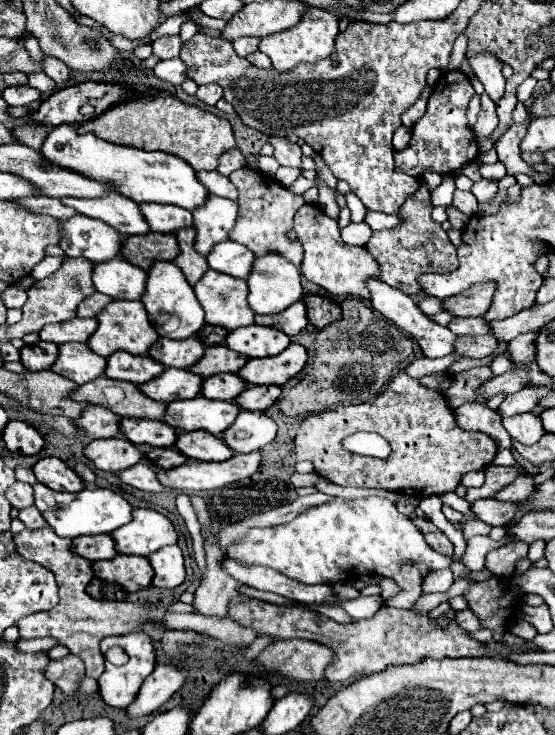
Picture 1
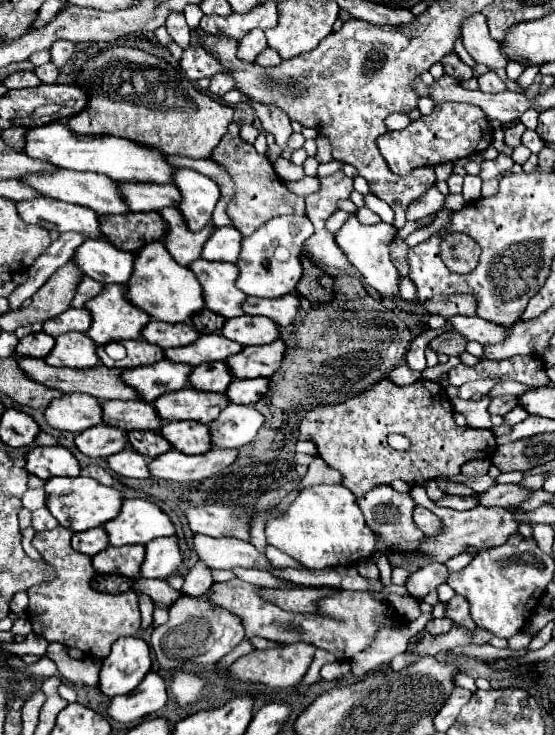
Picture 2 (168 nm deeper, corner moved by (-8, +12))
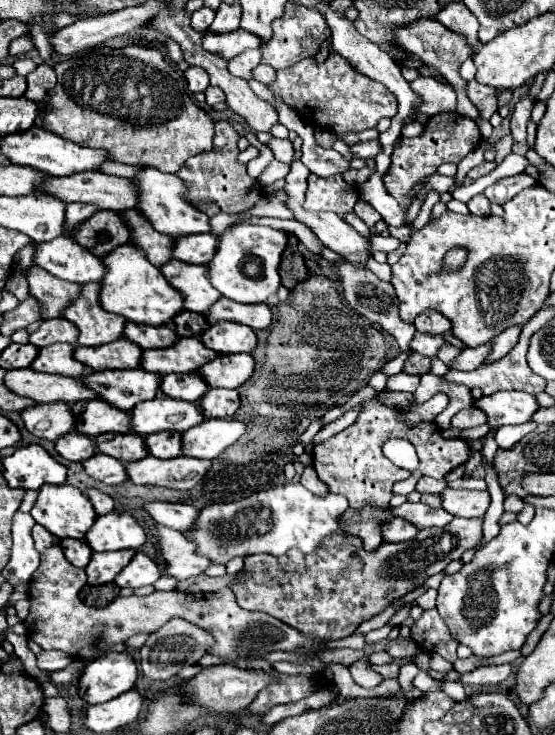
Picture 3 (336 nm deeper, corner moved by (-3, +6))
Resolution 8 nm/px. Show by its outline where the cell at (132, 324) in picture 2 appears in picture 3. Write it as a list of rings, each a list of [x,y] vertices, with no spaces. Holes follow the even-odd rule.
[[[88,282],[82,284],[80,288],[82,288],[80,296],[62,310],[62,318],[70,320],[80,330],[78,344],[100,346],[118,340],[122,336],[122,326],[126,324],[126,320],[118,314],[102,310],[98,302],[100,284]]]

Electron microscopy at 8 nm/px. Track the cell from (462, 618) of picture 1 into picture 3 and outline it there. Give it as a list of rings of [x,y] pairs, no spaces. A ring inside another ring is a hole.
[[[436,608],[424,610],[422,616],[412,624],[410,634],[412,634],[412,640],[420,646],[420,650],[424,648],[430,654],[440,654],[448,662],[456,660],[458,642],[450,638],[450,632],[446,630],[446,624],[442,622],[442,618],[438,618]]]

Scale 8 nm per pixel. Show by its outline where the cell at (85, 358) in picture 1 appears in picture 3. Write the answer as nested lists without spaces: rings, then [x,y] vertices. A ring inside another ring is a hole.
[[[50,344],[38,350],[38,356],[30,364],[30,368],[36,372],[78,378],[84,374],[84,366],[82,362],[74,360],[72,352],[74,348],[70,344]]]

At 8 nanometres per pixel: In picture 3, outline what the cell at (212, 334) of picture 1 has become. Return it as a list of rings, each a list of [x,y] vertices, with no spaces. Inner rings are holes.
[[[182,310],[180,314],[176,314],[172,318],[172,324],[178,336],[200,336],[208,328],[208,322],[202,314],[194,314],[188,310]]]

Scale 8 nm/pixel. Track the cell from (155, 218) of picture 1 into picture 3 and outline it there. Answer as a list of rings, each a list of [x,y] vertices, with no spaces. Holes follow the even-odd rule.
[[[80,172],[80,174],[70,174],[70,176],[60,176],[60,178],[46,178],[40,184],[40,190],[52,198],[62,200],[64,204],[72,204],[72,202],[90,202],[96,204],[100,210],[126,210],[126,208],[134,208],[136,206],[136,190],[132,186],[132,182],[128,178],[116,178],[116,176],[106,176],[106,174],[98,174],[98,172]]]

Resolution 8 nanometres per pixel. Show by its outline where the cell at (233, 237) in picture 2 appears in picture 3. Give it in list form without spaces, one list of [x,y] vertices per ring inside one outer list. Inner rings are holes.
[[[214,234],[178,236],[172,242],[172,258],[188,264],[206,264],[210,262],[210,254],[214,254],[214,246],[218,246]]]

